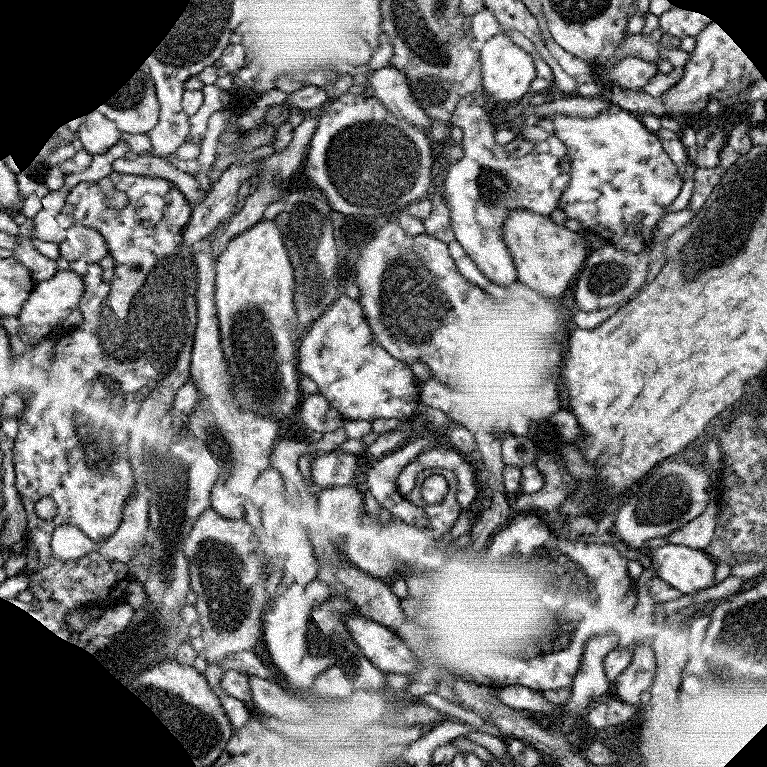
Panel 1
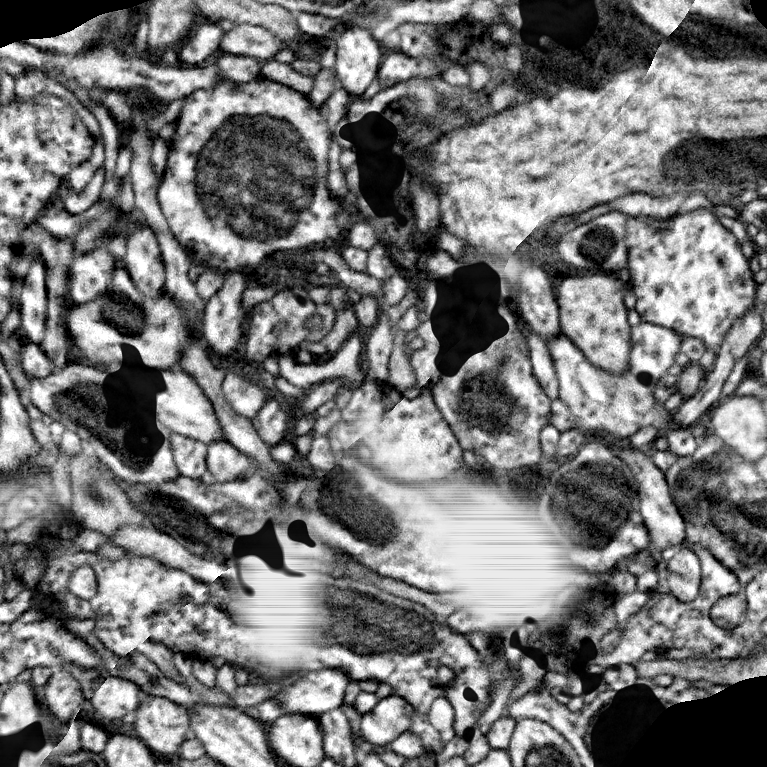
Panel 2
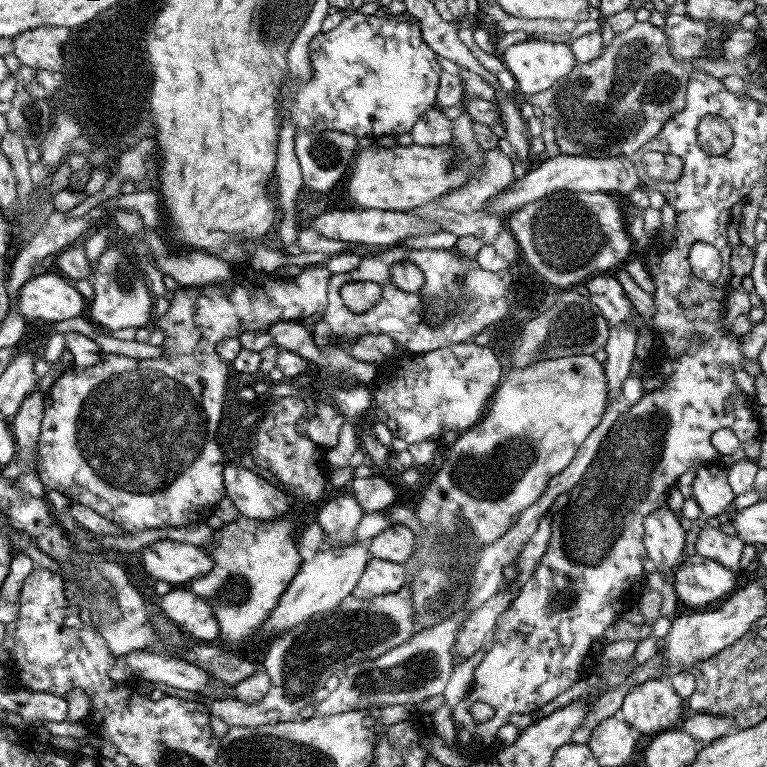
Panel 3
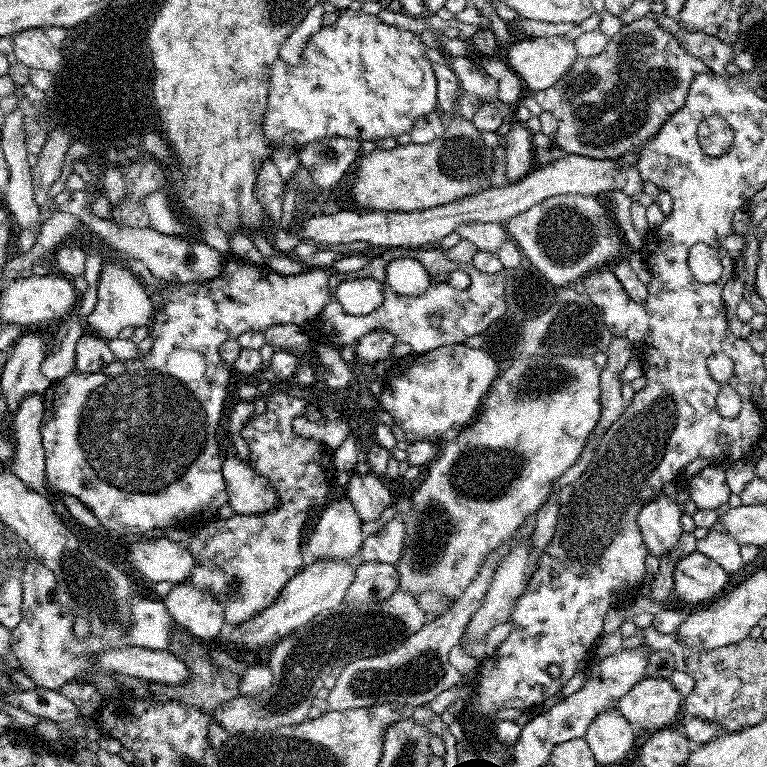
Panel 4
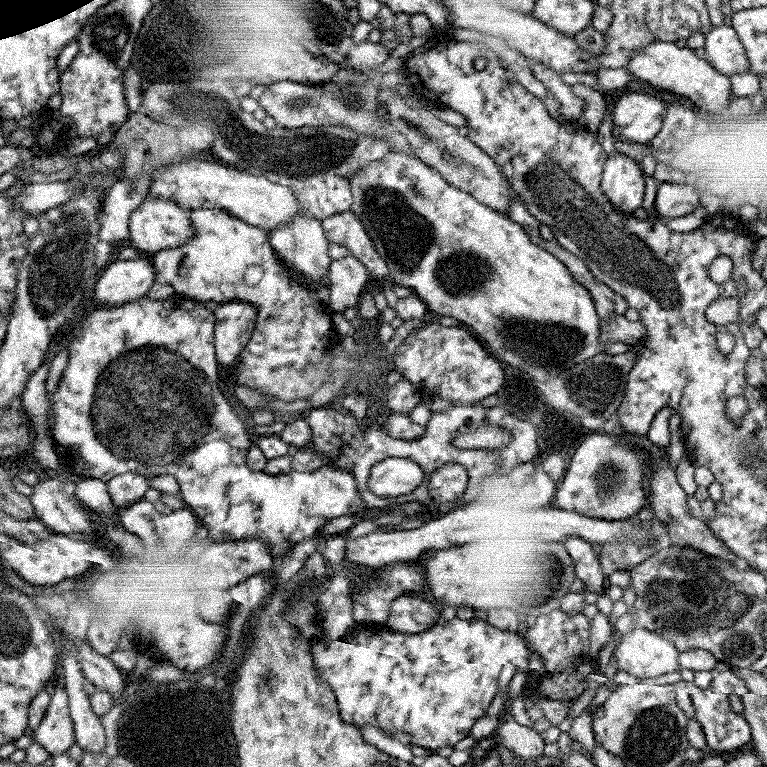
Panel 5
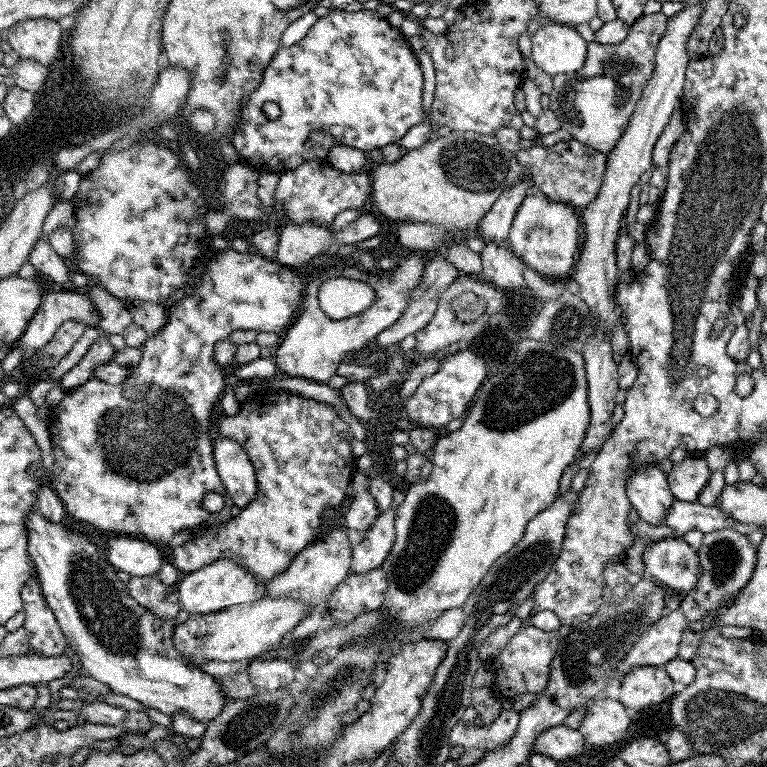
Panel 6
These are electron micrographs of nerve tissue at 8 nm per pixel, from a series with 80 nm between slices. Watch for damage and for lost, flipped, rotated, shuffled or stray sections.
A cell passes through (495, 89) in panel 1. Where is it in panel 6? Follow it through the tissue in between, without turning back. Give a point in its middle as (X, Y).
(558, 49)

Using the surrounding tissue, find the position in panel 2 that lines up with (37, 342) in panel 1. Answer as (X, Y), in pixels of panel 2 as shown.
(262, 691)

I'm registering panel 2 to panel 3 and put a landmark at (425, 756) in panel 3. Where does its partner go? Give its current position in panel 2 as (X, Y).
(29, 545)

